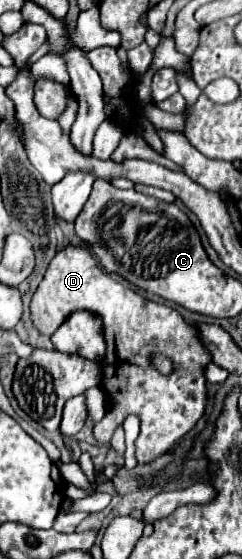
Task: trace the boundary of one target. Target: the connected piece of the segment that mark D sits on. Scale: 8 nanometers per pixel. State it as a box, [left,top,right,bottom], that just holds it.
[31,246,211,466]

